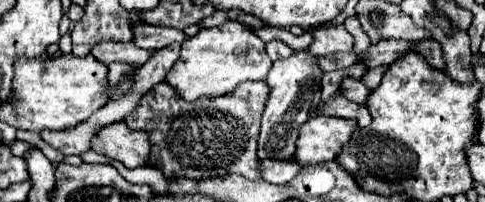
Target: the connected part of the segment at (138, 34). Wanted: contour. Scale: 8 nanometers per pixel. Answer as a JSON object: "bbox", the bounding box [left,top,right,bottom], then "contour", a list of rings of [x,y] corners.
{"bbox":[132,21,188,51],"contour":[[[142,21],[132,23],[132,33],[134,33],[132,43],[138,45],[140,49],[150,49],[150,51],[158,51],[170,43],[184,43],[188,39],[180,29],[156,27]]]}

